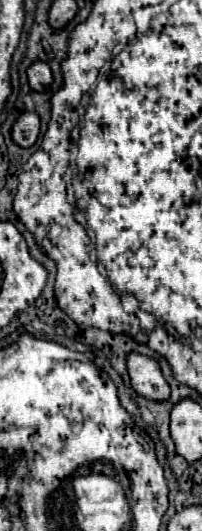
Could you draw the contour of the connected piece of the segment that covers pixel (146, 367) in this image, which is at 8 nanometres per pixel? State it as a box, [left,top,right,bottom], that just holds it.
[128,351,170,401]

